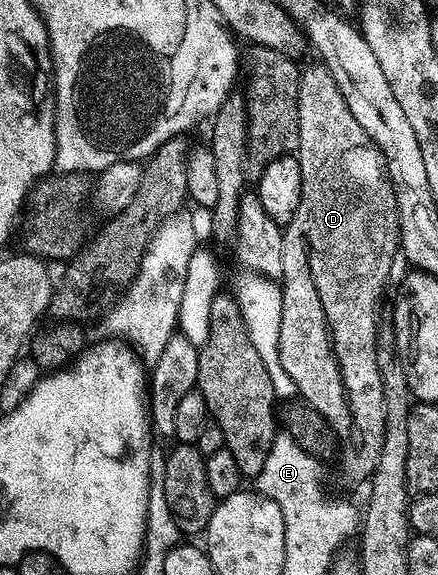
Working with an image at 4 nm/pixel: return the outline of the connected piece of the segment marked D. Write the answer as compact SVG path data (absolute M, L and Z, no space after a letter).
M324 64L305 66L301 71L301 87L299 88L299 144L295 157L299 160L299 168L303 172L303 188L299 208L295 208L295 216L289 225L284 227L282 274L279 279L283 296L283 320L279 324L279 360L291 380L295 380L295 388L302 399L311 404L331 424L337 434L339 453L337 461L341 464L341 474L349 482L364 483L371 478L375 464L379 460L379 448L383 448L383 432L385 431L385 401L383 400L383 380L379 380L379 364L375 360L375 340L377 339L377 304L381 300L381 292L385 281L393 270L393 257L398 257L401 245L401 225L397 215L397 192L389 178L389 170L385 167L385 157L381 149L363 132L359 120L351 116L351 108L347 108L347 100L339 92L335 80Z

